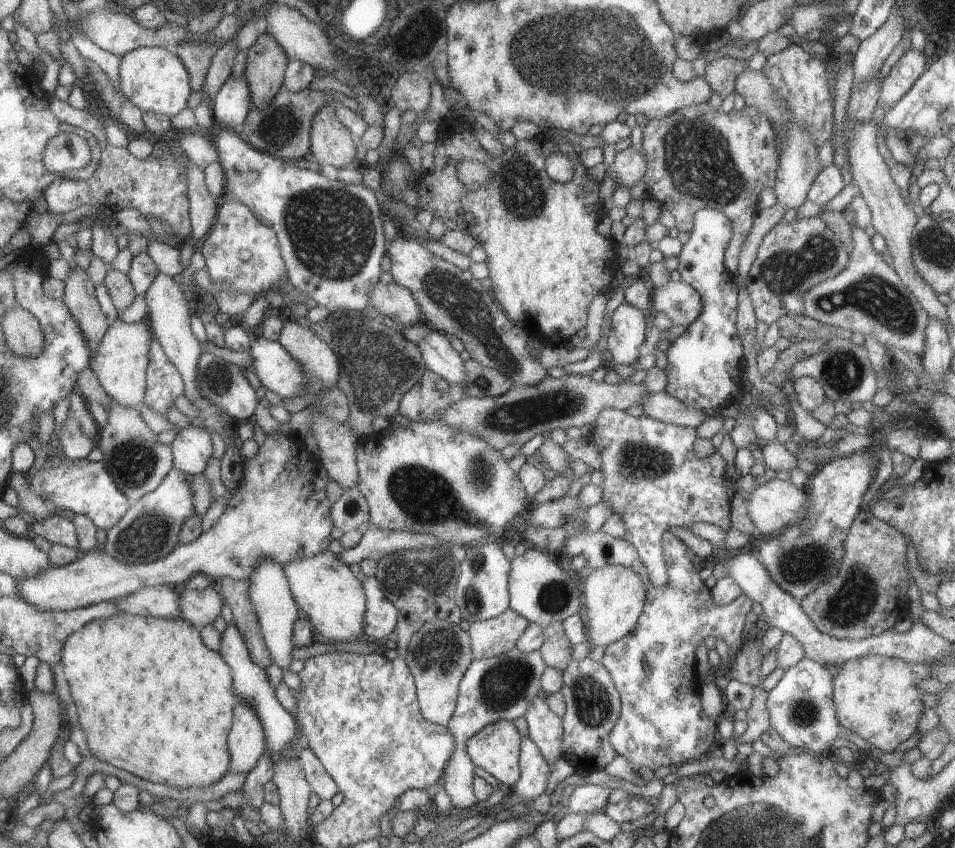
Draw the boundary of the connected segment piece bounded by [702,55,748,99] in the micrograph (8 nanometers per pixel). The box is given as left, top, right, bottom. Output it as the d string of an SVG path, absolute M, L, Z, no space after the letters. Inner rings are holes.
M723 55L709 63L704 64L704 77L712 92L717 92L724 99L726 96L735 94L735 79L748 67L745 59L738 59Z

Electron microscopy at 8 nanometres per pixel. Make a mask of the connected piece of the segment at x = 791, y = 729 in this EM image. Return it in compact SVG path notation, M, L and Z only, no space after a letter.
M807 657L787 667L775 687L767 693L770 727L796 750L826 754L827 746L842 730L832 699L832 676L827 668Z

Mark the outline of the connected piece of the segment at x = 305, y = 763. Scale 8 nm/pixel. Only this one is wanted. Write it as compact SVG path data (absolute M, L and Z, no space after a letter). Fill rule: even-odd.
M300 749L297 758L302 775L305 777L312 793L316 794L319 800L330 799L338 792L335 781L325 772L319 759L311 750Z

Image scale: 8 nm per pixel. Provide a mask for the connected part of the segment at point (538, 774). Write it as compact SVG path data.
M528 736L520 740L518 759L520 777L514 784L513 793L527 800L539 796L546 790L549 773L553 770Z

